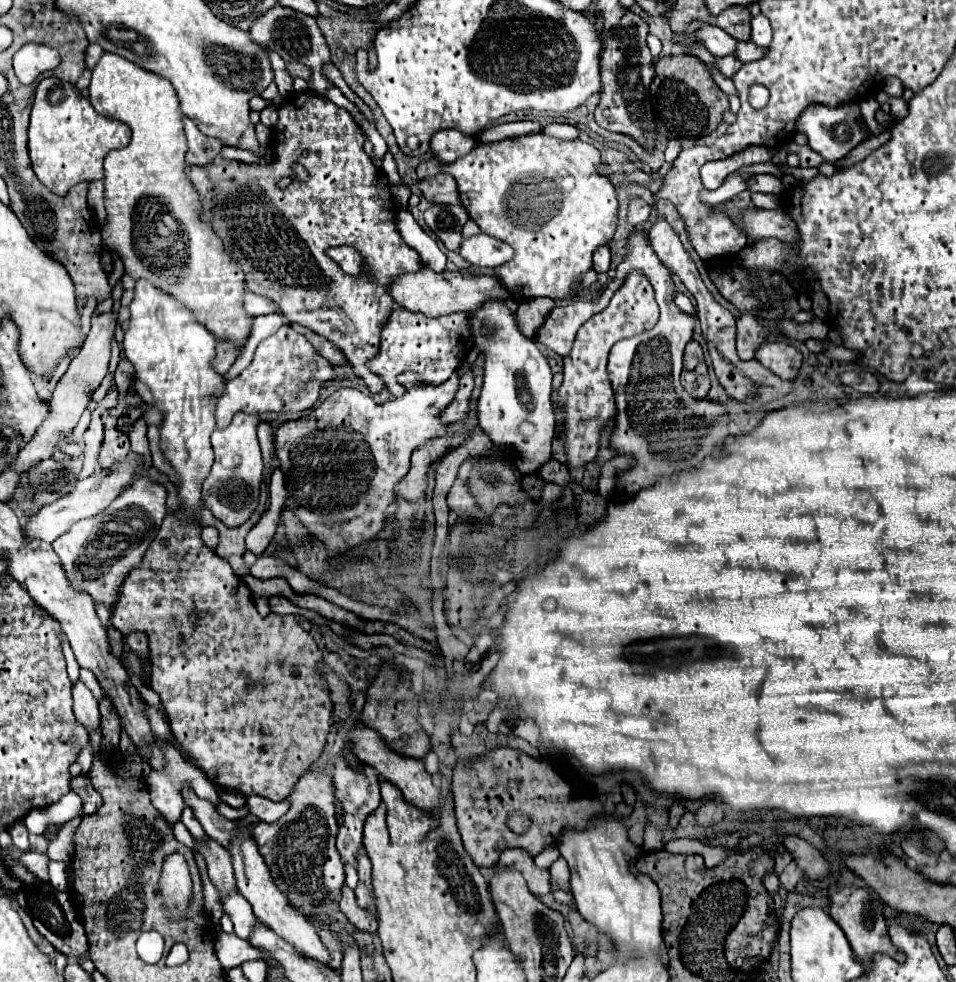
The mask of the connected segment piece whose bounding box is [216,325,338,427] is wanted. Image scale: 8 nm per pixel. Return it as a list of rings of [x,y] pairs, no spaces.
[[[282,325],[256,347],[252,363],[238,377],[228,381],[216,405],[216,427],[228,427],[232,415],[238,411],[248,415],[262,415],[268,411],[306,411],[316,403],[322,383],[334,377],[338,377],[336,367],[322,359],[304,335],[296,333],[290,325]]]

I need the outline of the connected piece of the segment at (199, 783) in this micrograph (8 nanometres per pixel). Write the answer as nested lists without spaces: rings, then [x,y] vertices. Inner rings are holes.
[[[162,741],[160,747],[162,747],[162,753],[164,753],[164,763],[166,765],[162,769],[152,769],[152,773],[146,779],[146,785],[150,789],[152,803],[166,817],[168,823],[176,823],[180,819],[180,811],[182,811],[182,797],[180,795],[182,795],[182,789],[184,787],[190,787],[198,797],[208,799],[214,805],[220,803],[220,797],[218,797],[216,787],[212,783],[208,783],[208,779],[204,777],[204,773],[194,773],[192,771],[192,763],[183,758],[172,741]]]

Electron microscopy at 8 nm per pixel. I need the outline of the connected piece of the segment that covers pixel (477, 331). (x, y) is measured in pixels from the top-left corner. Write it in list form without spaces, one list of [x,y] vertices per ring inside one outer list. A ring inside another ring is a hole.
[[[486,299],[472,313],[472,337],[474,347],[484,357],[484,383],[476,401],[478,427],[484,429],[494,445],[516,447],[520,455],[516,461],[520,473],[534,473],[552,455],[550,445],[556,427],[554,409],[550,405],[552,371],[548,361],[538,351],[534,339],[522,333],[516,313],[510,311],[502,299]],[[484,327],[490,329],[490,333],[482,333]],[[520,423],[532,423],[536,427],[532,439],[518,431]]]

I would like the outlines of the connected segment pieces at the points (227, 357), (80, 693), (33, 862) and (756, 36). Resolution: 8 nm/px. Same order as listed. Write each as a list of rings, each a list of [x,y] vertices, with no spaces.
[[[218,341],[216,345],[216,359],[212,361],[214,369],[224,375],[224,367],[232,367],[232,363],[238,359],[240,347],[236,347],[232,341]]]
[[[82,681],[74,683],[72,695],[74,695],[74,715],[90,734],[100,725],[101,715],[98,713],[98,701],[94,699],[92,691]]]
[[[28,851],[28,853],[22,853],[18,857],[18,861],[22,867],[28,867],[28,871],[32,871],[32,875],[36,875],[36,879],[48,881],[48,857],[44,853]]]
[[[758,15],[758,17],[752,17],[750,27],[752,27],[752,41],[754,41],[758,47],[764,47],[764,49],[766,49],[766,47],[770,45],[770,39],[772,39],[770,21],[768,21],[764,15]]]

